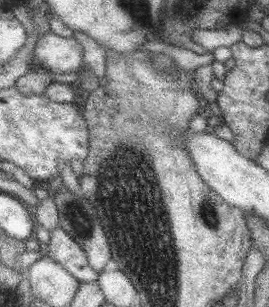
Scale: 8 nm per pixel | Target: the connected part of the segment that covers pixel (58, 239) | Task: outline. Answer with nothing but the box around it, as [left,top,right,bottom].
[49,227,101,282]

